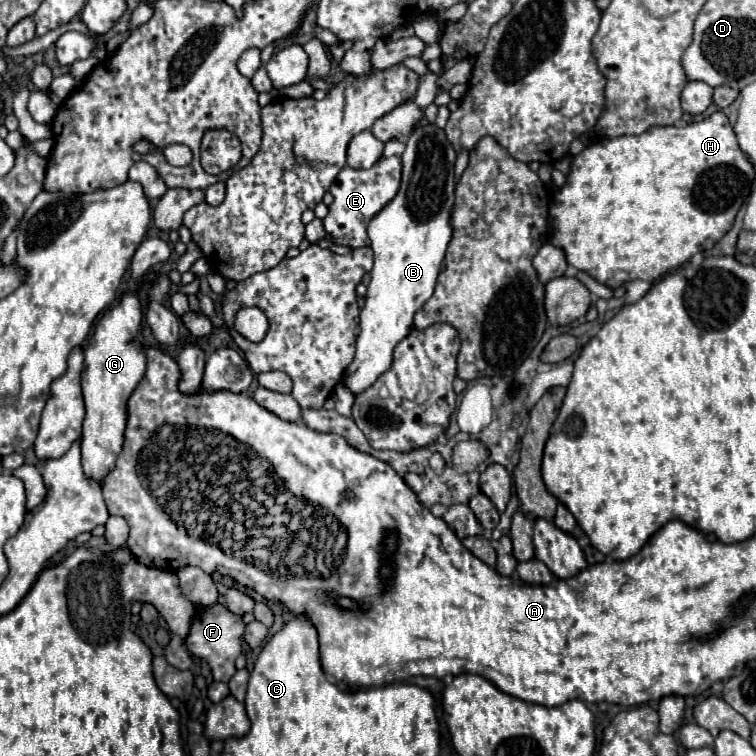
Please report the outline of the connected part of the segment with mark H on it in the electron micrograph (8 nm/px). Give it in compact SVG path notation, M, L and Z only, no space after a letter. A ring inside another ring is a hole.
M716 111L701 121L688 123L686 127L674 127L674 125L672 127L652 127L652 129L644 131L642 135L620 135L614 139L600 139L598 143L586 147L582 153L572 157L570 173L566 175L566 183L560 189L560 199L554 209L552 245L560 247L566 253L566 261L572 267L576 267L578 271L586 271L592 279L596 279L598 283L602 283L610 289L616 289L622 283L632 281L632 279L642 279L642 281L652 283L658 277L666 275L668 271L684 265L694 253L698 253L702 249L702 245L704 245L704 249L710 249L732 227L732 221L734 221L740 205L744 203L744 199L750 193L752 179L754 179L754 167L746 159L746 155L740 151L736 135L732 131L732 125L728 123L728 119L722 111Z

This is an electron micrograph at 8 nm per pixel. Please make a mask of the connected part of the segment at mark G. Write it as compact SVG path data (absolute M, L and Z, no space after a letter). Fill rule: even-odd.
M124 295L122 301L104 313L94 329L88 347L84 349L82 395L86 403L86 419L82 427L82 469L84 475L96 483L114 469L116 457L122 449L126 429L126 401L136 389L146 371L144 347L138 341L142 321L142 305L136 295Z

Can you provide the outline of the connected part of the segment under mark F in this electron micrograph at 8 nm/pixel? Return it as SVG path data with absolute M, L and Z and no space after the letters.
M220 603L210 607L210 609L200 609L192 621L190 635L186 637L186 647L192 655L200 659L208 659L212 667L214 681L224 681L228 683L232 675L236 673L234 661L242 653L242 633L244 633L244 623L240 615L232 615L228 609L224 609Z

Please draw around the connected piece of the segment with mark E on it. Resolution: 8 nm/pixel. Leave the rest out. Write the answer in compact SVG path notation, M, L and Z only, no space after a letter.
M392 139L386 143L384 153L380 157L380 161L376 165L372 165L372 169L352 169L352 167L344 167L338 177L334 179L330 193L334 195L334 203L330 205L330 213L322 219L324 221L324 229L328 235L334 237L336 243L340 245L348 245L352 249L356 247L368 247L370 239L366 235L368 223L372 221L372 217L376 217L398 193L400 187L400 173L402 173L402 153L404 153L404 141Z

